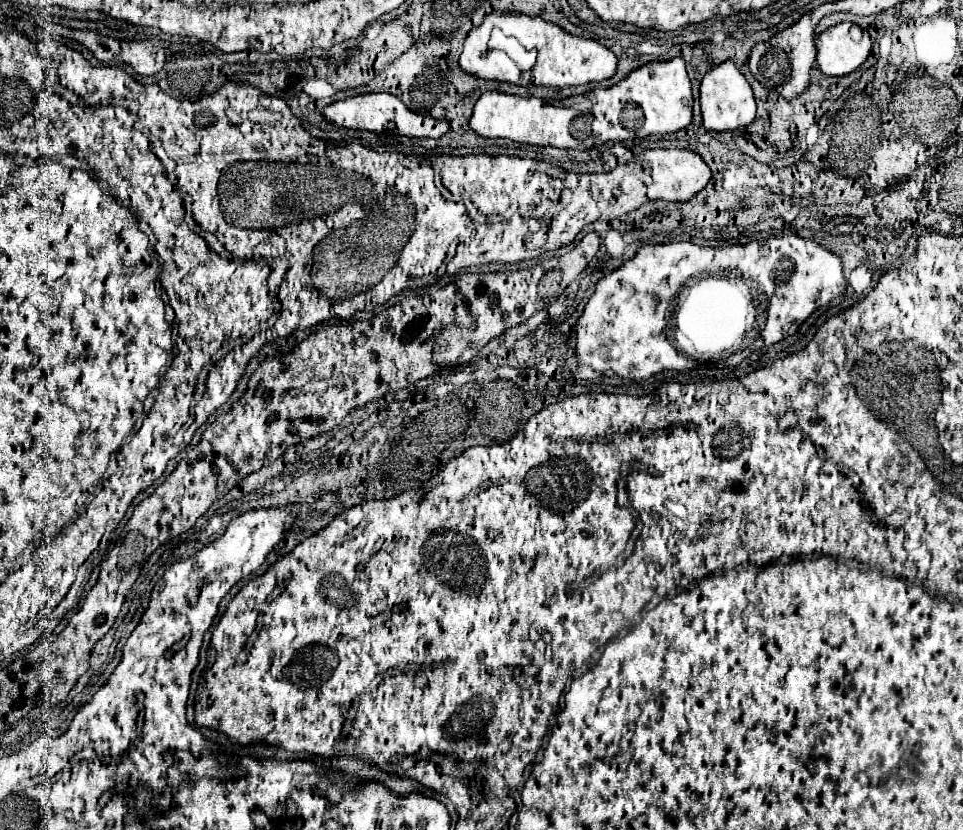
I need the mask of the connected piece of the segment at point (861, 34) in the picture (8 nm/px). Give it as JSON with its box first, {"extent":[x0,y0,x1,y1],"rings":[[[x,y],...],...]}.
{"extent":[815,23,873,77],"rings":[[[839,23],[817,35],[815,45],[817,69],[829,77],[841,77],[863,65],[873,41],[861,27],[853,23]]]}

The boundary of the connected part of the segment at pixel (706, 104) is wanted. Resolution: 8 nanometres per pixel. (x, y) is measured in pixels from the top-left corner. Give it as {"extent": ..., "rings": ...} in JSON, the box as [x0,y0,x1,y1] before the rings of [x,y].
{"extent":[701,61,755,131],"rings":[[[723,61],[715,65],[701,81],[701,115],[703,127],[707,131],[733,131],[739,127],[749,125],[755,119],[755,99],[749,81],[745,75],[735,67],[733,61]]]}

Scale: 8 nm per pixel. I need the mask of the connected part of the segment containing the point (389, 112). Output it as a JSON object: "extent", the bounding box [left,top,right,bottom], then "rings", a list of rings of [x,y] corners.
{"extent":[323,93,449,139],"rings":[[[365,93],[365,95],[349,97],[349,99],[343,99],[343,101],[335,101],[323,111],[323,115],[325,115],[327,121],[331,121],[335,125],[341,125],[341,127],[347,127],[347,129],[367,129],[367,131],[375,131],[375,133],[385,131],[387,123],[393,123],[397,133],[407,135],[407,137],[439,139],[439,137],[449,133],[449,121],[413,113],[401,99],[397,99],[389,93]]]}

